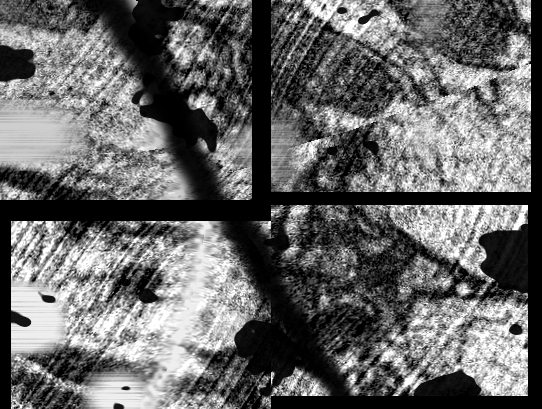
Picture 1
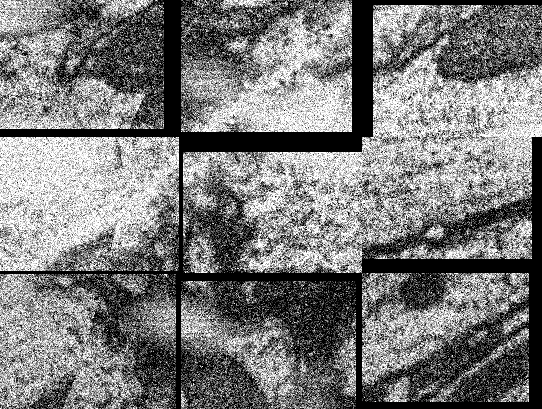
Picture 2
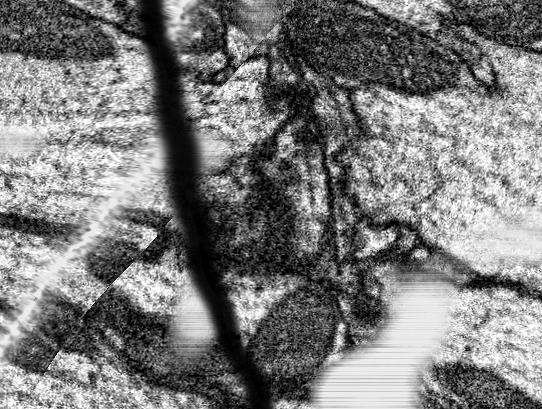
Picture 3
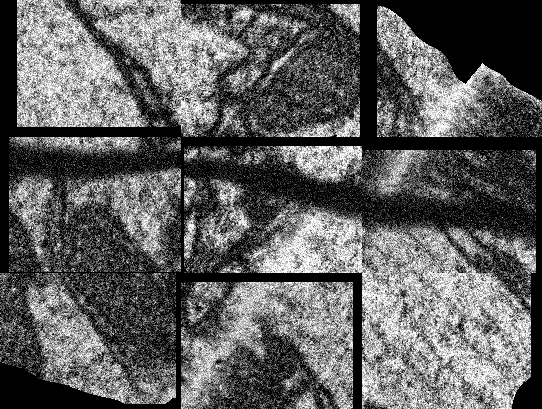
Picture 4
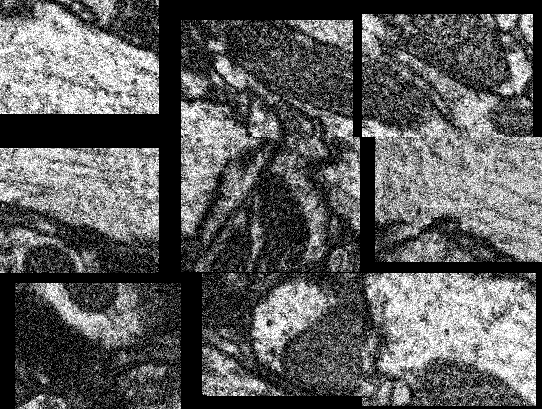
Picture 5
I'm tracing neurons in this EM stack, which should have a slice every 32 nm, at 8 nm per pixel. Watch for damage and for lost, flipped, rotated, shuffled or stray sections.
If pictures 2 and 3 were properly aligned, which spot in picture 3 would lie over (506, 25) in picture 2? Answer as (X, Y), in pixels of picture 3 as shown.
(21, 9)

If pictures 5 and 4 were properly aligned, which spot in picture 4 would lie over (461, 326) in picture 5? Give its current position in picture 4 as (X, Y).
(170, 26)

